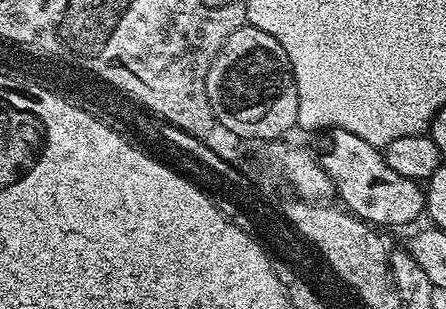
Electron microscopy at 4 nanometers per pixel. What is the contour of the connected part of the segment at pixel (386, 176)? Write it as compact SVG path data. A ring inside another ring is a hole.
M338 127L322 130L316 139L316 159L333 182L336 198L342 199L340 202L350 214L381 229L405 227L423 215L426 206L422 184L415 179L399 177L378 148Z

